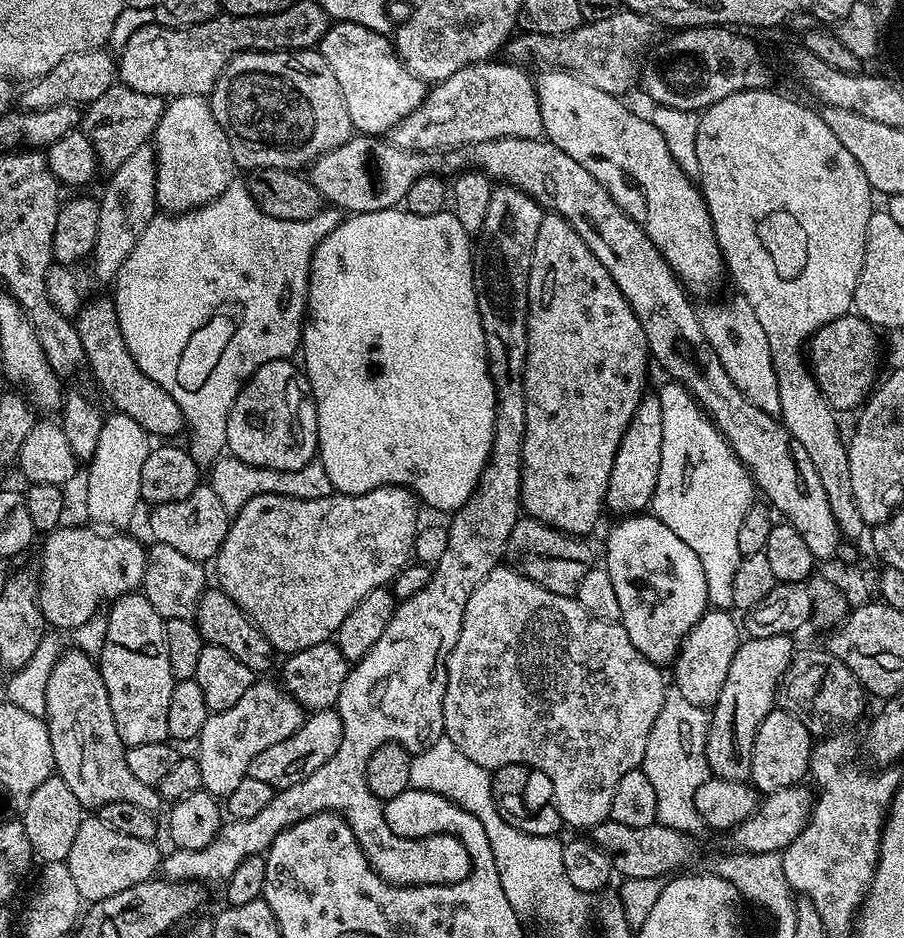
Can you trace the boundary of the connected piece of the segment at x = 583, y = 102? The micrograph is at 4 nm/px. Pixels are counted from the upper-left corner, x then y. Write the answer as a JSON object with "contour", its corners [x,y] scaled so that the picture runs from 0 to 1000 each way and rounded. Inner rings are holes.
{"contour":[[[602,75],[598,78],[597,82],[592,82],[591,88],[597,106],[602,145],[617,156],[617,160],[631,164],[639,177],[653,181],[653,186],[657,186],[666,198],[670,198],[675,211],[679,211],[686,223],[698,235],[706,237],[706,241],[710,241],[719,258],[728,262],[732,275],[737,275],[758,308],[768,311],[794,306],[796,293],[802,293],[803,285],[790,249],[785,224],[771,193],[757,183],[750,173],[746,173],[746,164],[741,164],[741,156],[737,156],[737,147],[732,147],[728,134],[723,134],[716,123],[707,124],[698,119],[687,103],[670,100],[670,96],[662,96],[662,92],[653,92],[653,87],[635,77]]]}

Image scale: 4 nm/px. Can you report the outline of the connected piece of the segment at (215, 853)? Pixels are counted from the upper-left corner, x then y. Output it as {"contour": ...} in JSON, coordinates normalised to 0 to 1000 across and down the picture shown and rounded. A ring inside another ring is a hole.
{"contour":[[[553,196],[545,199],[542,207],[542,220],[539,221],[537,239],[529,251],[529,268],[524,273],[524,305],[529,318],[529,335],[533,339],[533,352],[538,356],[538,373],[540,374],[540,393],[546,407],[549,421],[549,446],[546,448],[546,467],[540,491],[531,506],[524,527],[506,546],[499,547],[494,555],[496,572],[493,586],[489,595],[478,606],[476,620],[467,629],[441,641],[437,655],[431,659],[431,667],[423,672],[423,680],[414,684],[414,689],[398,704],[393,705],[385,713],[383,727],[378,727],[378,736],[372,745],[371,756],[378,765],[378,795],[369,800],[369,808],[365,812],[352,817],[343,829],[334,829],[320,840],[309,841],[299,851],[287,868],[271,874],[253,873],[244,877],[237,898],[223,902],[223,906],[201,906],[195,904],[183,912],[179,917],[179,930],[187,938],[243,938],[250,940],[264,920],[273,913],[292,913],[298,902],[325,876],[334,876],[334,872],[343,872],[353,866],[369,866],[387,881],[396,902],[403,907],[403,913],[409,923],[428,942],[446,943],[449,934],[458,934],[459,943],[467,942],[506,942],[520,932],[522,916],[515,902],[506,891],[498,889],[473,889],[470,896],[459,896],[456,889],[442,891],[434,882],[430,867],[426,858],[414,846],[409,846],[409,838],[405,838],[405,812],[409,812],[409,804],[424,793],[444,793],[452,802],[459,804],[480,795],[491,785],[491,741],[493,740],[493,723],[496,722],[496,703],[502,693],[502,684],[507,684],[507,676],[511,672],[511,655],[515,655],[515,642],[520,642],[520,633],[529,629],[529,625],[542,612],[542,608],[554,604],[559,596],[564,565],[577,553],[575,541],[575,501],[580,494],[580,459],[582,450],[582,416],[580,400],[582,399],[582,377],[584,376],[584,310],[586,309],[586,279],[591,271],[591,254],[595,254],[595,241],[600,241],[603,223],[598,222],[591,211],[586,211],[567,196]]]}

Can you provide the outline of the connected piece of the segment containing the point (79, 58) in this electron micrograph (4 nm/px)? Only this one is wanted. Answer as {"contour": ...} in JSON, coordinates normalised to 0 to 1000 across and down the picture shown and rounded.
{"contour":[[[118,50],[101,51],[100,53],[86,53],[82,58],[73,58],[69,66],[63,66],[51,79],[46,79],[41,85],[32,85],[21,95],[20,111],[28,119],[41,119],[51,117],[55,113],[69,113],[82,111],[96,113],[103,111],[117,96],[122,96],[124,90],[131,85],[131,68],[119,57]]]}

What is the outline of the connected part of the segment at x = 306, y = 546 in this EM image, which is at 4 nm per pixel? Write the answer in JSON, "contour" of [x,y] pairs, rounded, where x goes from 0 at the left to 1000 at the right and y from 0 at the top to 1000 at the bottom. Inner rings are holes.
{"contour":[[[429,516],[426,520],[415,520],[405,527],[395,529],[368,527],[361,531],[347,531],[346,533],[321,531],[305,526],[285,527],[284,530],[277,532],[277,535],[272,535],[272,539],[267,542],[265,546],[256,551],[250,574],[237,594],[239,614],[243,617],[240,618],[241,625],[285,666],[290,676],[294,676],[294,680],[301,686],[306,696],[322,697],[330,693],[338,693],[338,689],[362,687],[371,679],[374,667],[378,667],[383,655],[387,655],[387,650],[392,650],[392,646],[396,646],[396,642],[400,642],[400,638],[405,638],[409,629],[433,624],[444,606],[452,600],[456,593],[456,579],[460,577],[462,566],[460,537],[462,538],[462,530],[455,519],[440,516]]]}

